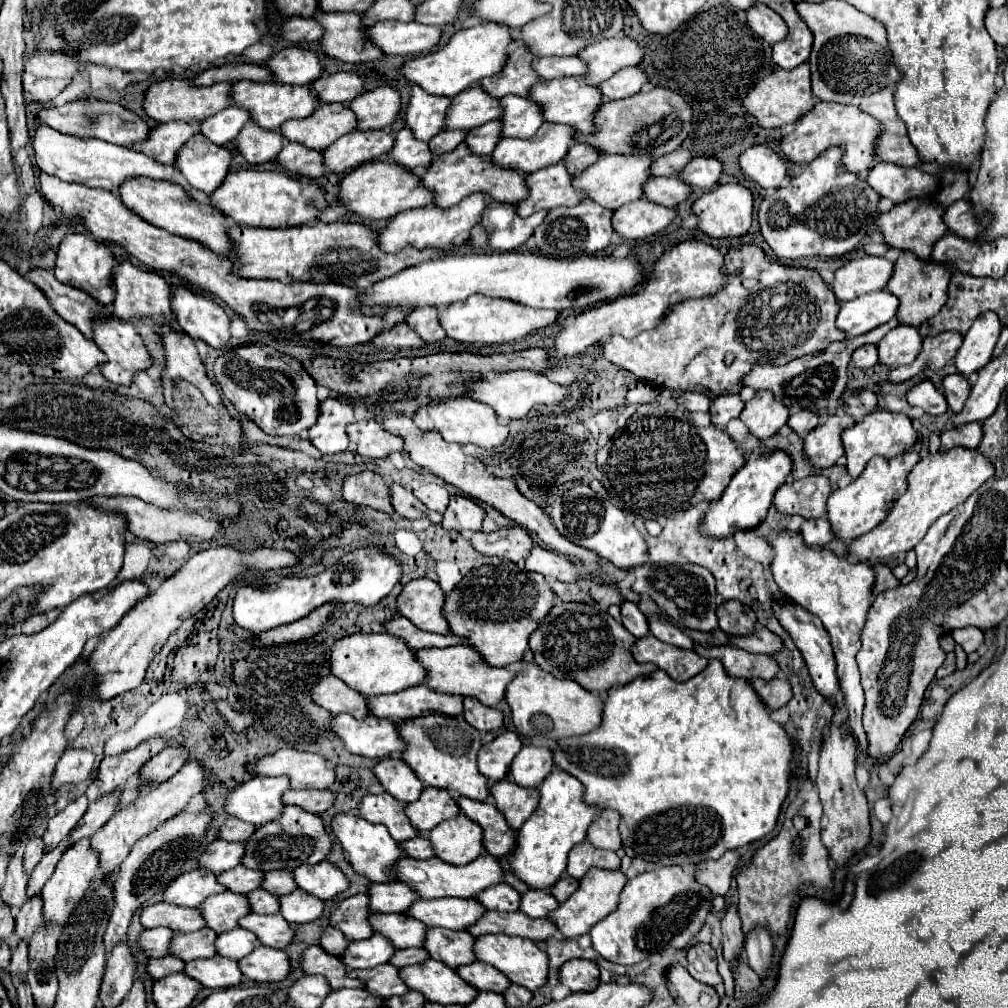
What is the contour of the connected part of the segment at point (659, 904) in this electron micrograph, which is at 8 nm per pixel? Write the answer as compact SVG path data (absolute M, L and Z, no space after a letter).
M664 866L654 872L642 872L626 882L620 892L616 912L600 920L592 930L592 948L616 964L636 964L652 952L666 948L686 948L704 924L710 912L710 890L700 886L694 876L680 866Z

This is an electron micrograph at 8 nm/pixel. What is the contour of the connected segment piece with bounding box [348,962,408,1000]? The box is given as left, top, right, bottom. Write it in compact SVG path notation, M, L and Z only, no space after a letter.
M388 962L370 970L348 970L348 976L362 980L364 988L370 994L376 994L384 1000L390 996L408 992L408 986L404 986L404 982L398 976L398 968Z

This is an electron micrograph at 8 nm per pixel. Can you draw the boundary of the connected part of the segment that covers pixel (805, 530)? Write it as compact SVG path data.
M824 516L816 518L816 520L804 520L800 534L808 546L824 546L826 542L830 542L834 538L832 526Z

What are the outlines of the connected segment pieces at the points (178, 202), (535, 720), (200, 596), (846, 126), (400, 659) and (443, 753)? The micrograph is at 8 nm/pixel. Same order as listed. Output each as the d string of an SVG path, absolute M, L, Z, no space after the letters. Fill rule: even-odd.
M128 178L128 182L124 182L124 186L120 186L118 194L120 194L120 202L128 210L138 214L142 220L146 220L158 228L164 228L176 236L196 240L216 254L224 254L224 256L230 254L230 246L228 246L230 240L226 234L226 226L224 226L226 216L216 212L216 208L212 208L212 206L194 202L184 192L182 186L178 186L174 182L154 180L154 178Z
M526 664L516 678L506 688L506 702L512 710L514 726L520 734L536 738L552 738L560 740L564 736L574 734L586 734L600 726L602 722L602 698L592 694L590 690L584 690L572 680L556 678L544 670L540 670L536 664Z
M216 546L204 552L194 554L176 574L164 580L144 602L138 602L128 614L124 614L122 622L108 632L108 636L100 642L100 646L90 654L90 668L100 678L96 684L96 696L102 700L110 700L122 692L130 692L138 688L144 680L144 674L160 652L168 636L180 628L180 624L192 614L200 612L204 606L212 602L212 598L238 574L244 570L280 570L286 566L294 566L296 556L288 550L272 550L258 548L250 554L240 552L230 546Z
M818 102L812 110L800 116L794 128L780 138L780 148L784 158L792 164L810 164L816 156L820 156L830 146L840 146L844 150L844 168L854 172L861 180L865 180L874 164L874 142L882 132L880 122L876 118L862 112L858 106L846 104L826 104Z
M350 634L344 636L332 646L330 654L330 672L340 678L352 690L362 692L362 696L374 694L394 694L404 688L426 682L424 666L416 660L414 650L410 650L400 638L390 634Z
M428 714L418 718L396 720L396 728L406 744L402 758L424 782L424 786L458 792L458 796L466 796L472 800L486 800L488 780L478 772L476 766L476 754L480 750L480 734L478 730L468 726L468 722L462 716Z

